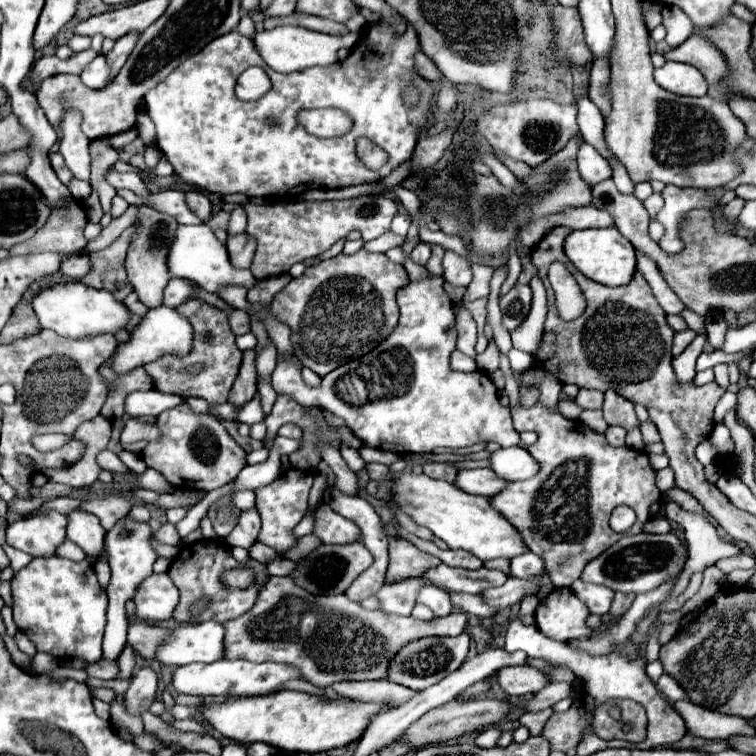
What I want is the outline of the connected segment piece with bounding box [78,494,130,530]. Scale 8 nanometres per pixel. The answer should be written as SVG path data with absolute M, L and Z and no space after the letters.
M110 494L106 498L86 500L78 508L98 516L102 526L106 530L110 530L118 520L122 520L128 514L130 498L124 498L124 496L118 496L118 494Z

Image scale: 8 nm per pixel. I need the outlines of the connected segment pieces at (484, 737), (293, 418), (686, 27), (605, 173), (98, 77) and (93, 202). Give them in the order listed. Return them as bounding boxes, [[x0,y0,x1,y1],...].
[[474,726,500,748],[264,396,316,442],[662,6,692,48],[578,142,612,186],[80,54,110,88],[84,192,104,222]]

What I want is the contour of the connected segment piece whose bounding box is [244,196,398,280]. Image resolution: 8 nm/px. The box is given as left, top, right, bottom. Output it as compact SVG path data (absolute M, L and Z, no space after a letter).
M358 196L350 200L324 202L286 202L286 204L244 204L248 212L246 232L258 240L252 260L252 274L256 280L286 274L292 264L314 258L326 252L334 242L346 238L348 232L360 230L362 240L374 240L390 230L390 222L398 212L398 204L386 196Z

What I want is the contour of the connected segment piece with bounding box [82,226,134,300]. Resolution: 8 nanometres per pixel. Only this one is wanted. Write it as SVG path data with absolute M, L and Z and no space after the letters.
M128 226L120 234L120 238L116 238L108 248L88 254L92 262L92 270L82 278L86 286L110 290L112 294L116 294L118 300L124 300L132 292L132 284L128 282L124 270L124 258L132 234L134 234L134 226Z

